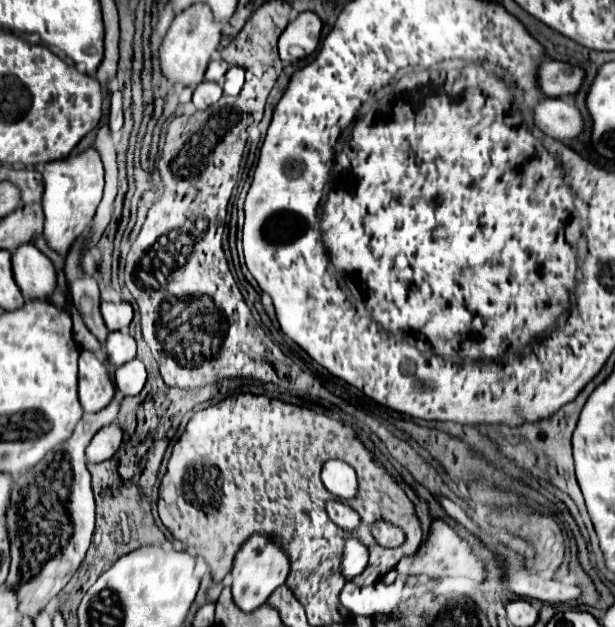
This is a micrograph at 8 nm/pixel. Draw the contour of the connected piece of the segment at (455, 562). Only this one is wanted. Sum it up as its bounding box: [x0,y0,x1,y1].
[396,520,484,582]

